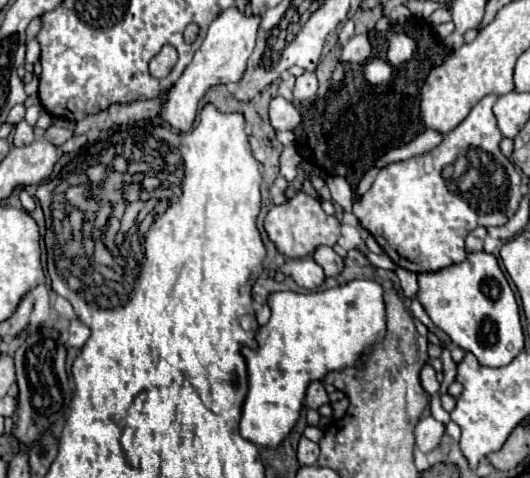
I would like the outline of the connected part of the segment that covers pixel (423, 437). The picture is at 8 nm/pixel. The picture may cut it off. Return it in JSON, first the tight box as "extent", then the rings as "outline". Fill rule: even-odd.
{"extent":[415,415,445,453],"outline":[[[431,415],[421,419],[417,425],[415,425],[415,439],[417,439],[417,447],[427,453],[431,451],[443,437],[445,433],[445,425],[435,421]]]}

